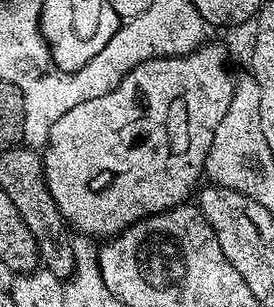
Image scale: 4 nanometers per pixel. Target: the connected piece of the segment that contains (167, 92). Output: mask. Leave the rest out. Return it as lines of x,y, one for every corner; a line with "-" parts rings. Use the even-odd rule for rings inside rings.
212,42
202,44
194,52
188,52
186,56
164,56
148,60
135,66
135,70
128,72
119,82
119,86
115,86
115,90
111,90
99,98
91,98
91,102
79,102
79,106
67,110
67,114
63,114
63,118
59,118
59,122
55,122
55,126
51,126
49,139
43,144
45,181
51,190
51,198
55,198
55,206
60,210
66,224
72,226
76,231
78,228
85,236
112,238
143,218
165,212
169,208
180,208
188,201
185,199
192,194
193,187
195,187
195,192
198,185
202,183
200,180
203,180
205,176
205,163
207,154
211,150
211,142
215,138
215,130
219,126
219,122
223,122
233,101
235,76
229,73
228,60
229,56
225,53
224,46
212,44

